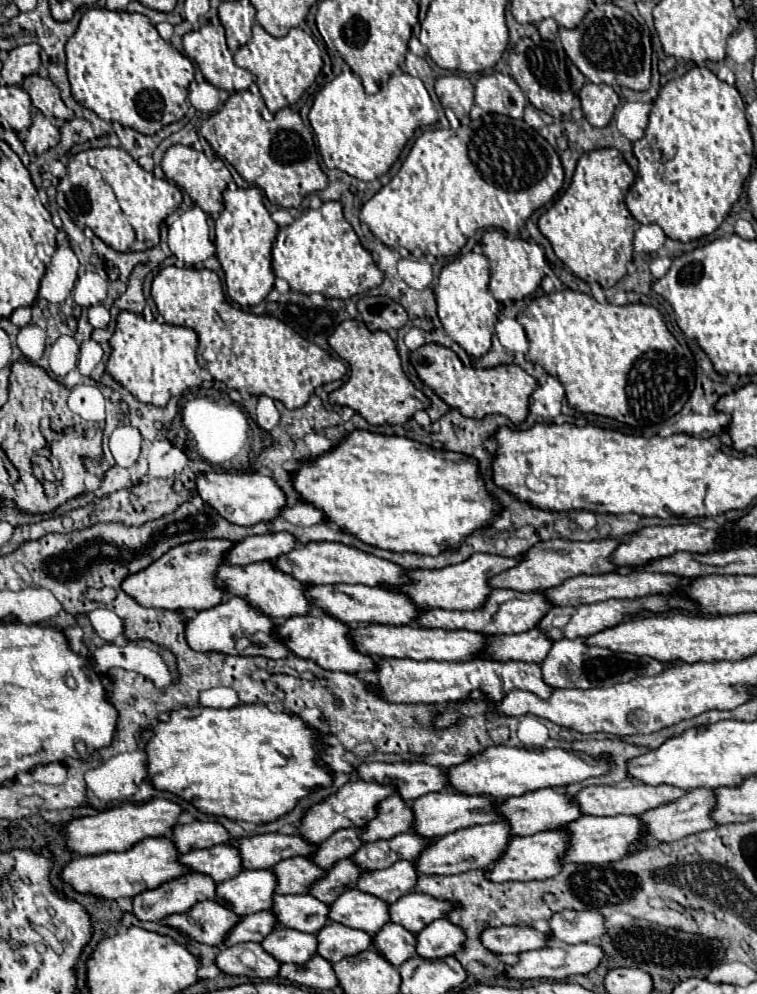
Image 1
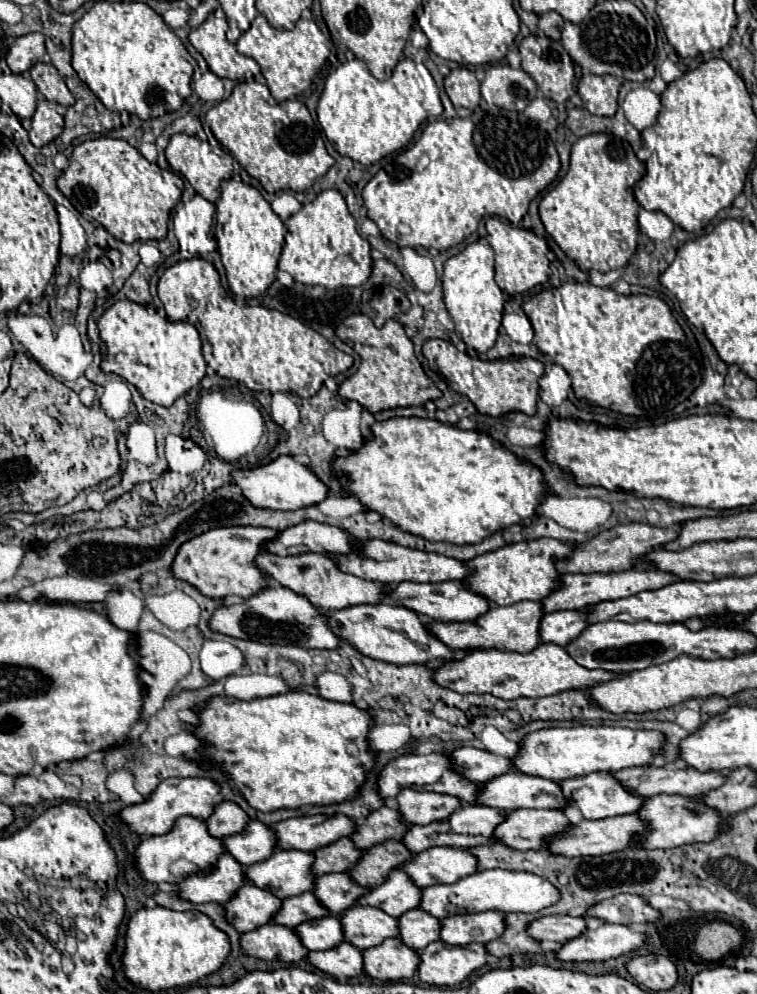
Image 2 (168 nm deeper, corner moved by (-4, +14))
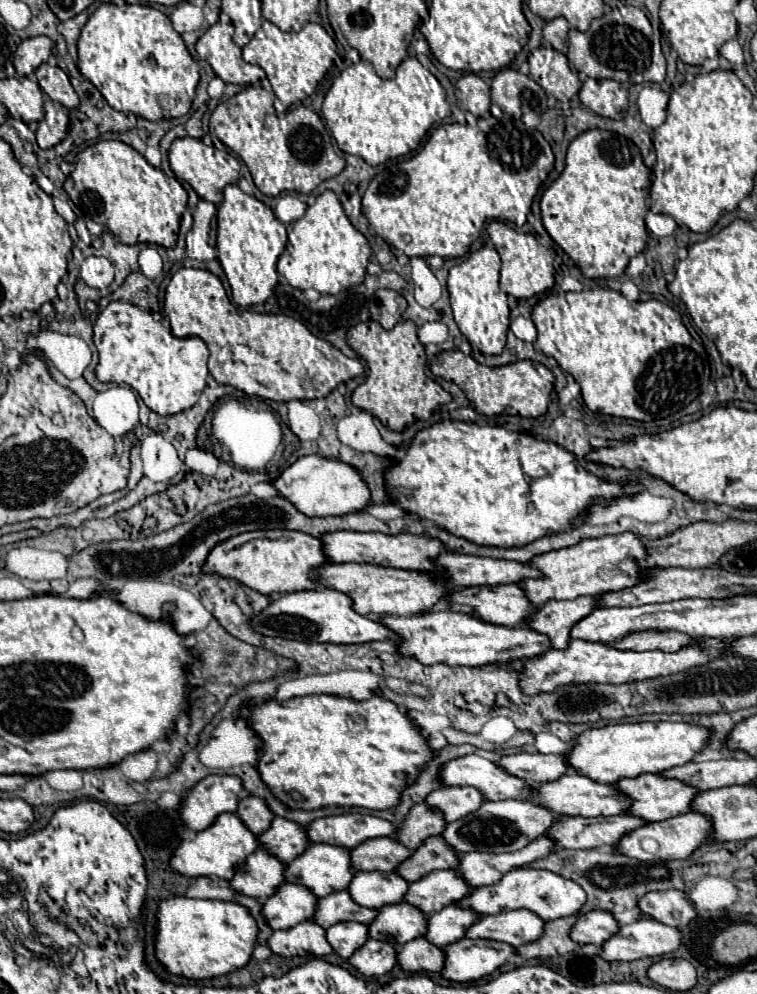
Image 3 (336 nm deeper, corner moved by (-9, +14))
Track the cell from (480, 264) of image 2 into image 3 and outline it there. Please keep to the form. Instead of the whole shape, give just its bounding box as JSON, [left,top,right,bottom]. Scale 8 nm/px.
[447,246,509,356]

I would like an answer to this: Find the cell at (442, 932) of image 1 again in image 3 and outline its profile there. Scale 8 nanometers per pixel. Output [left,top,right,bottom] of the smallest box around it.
[465,910,545,946]

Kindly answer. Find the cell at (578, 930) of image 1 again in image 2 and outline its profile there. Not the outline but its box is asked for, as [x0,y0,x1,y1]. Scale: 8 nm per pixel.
[590,894,662,924]

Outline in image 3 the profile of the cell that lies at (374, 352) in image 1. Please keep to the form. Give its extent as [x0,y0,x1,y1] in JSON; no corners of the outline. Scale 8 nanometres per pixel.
[347,320,451,430]

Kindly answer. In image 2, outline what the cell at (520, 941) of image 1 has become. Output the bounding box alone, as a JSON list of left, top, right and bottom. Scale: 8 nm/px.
[530,916,586,942]

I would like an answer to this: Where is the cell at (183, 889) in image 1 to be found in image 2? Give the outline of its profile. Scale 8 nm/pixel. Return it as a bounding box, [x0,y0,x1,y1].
[180,854,248,902]

